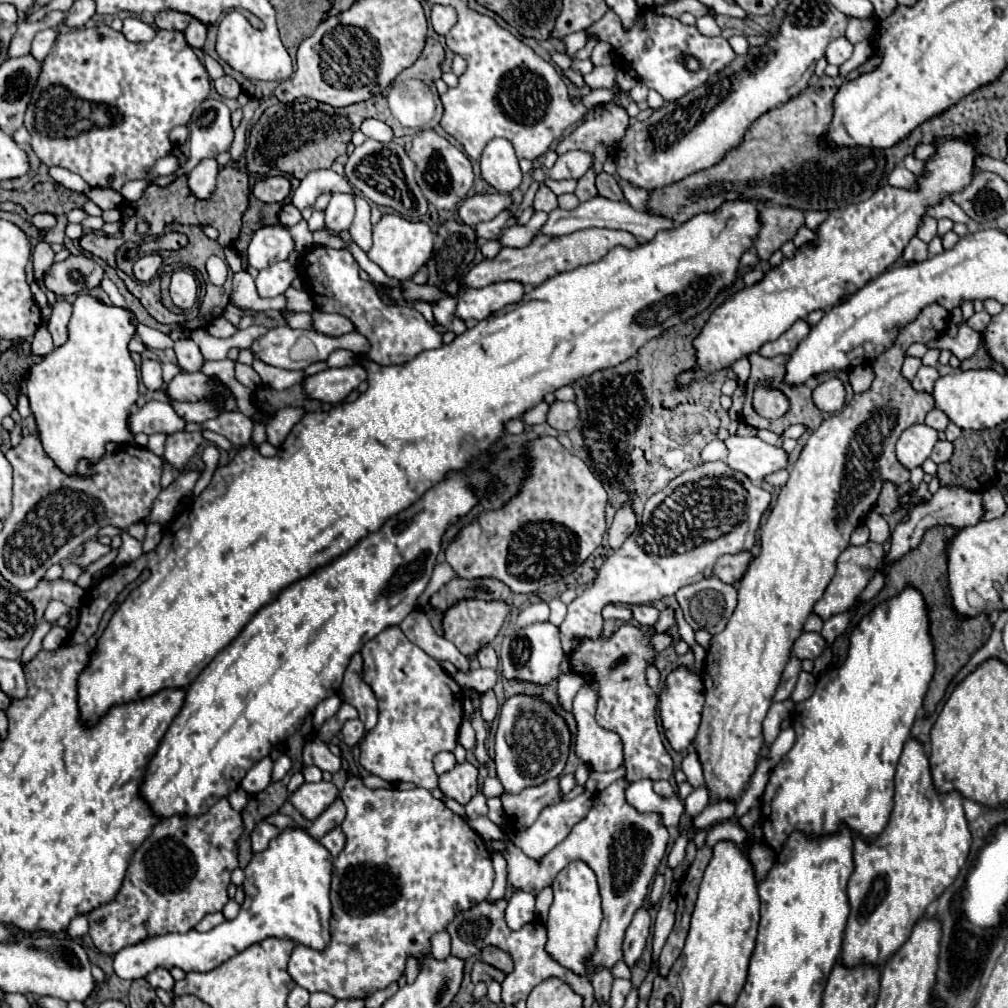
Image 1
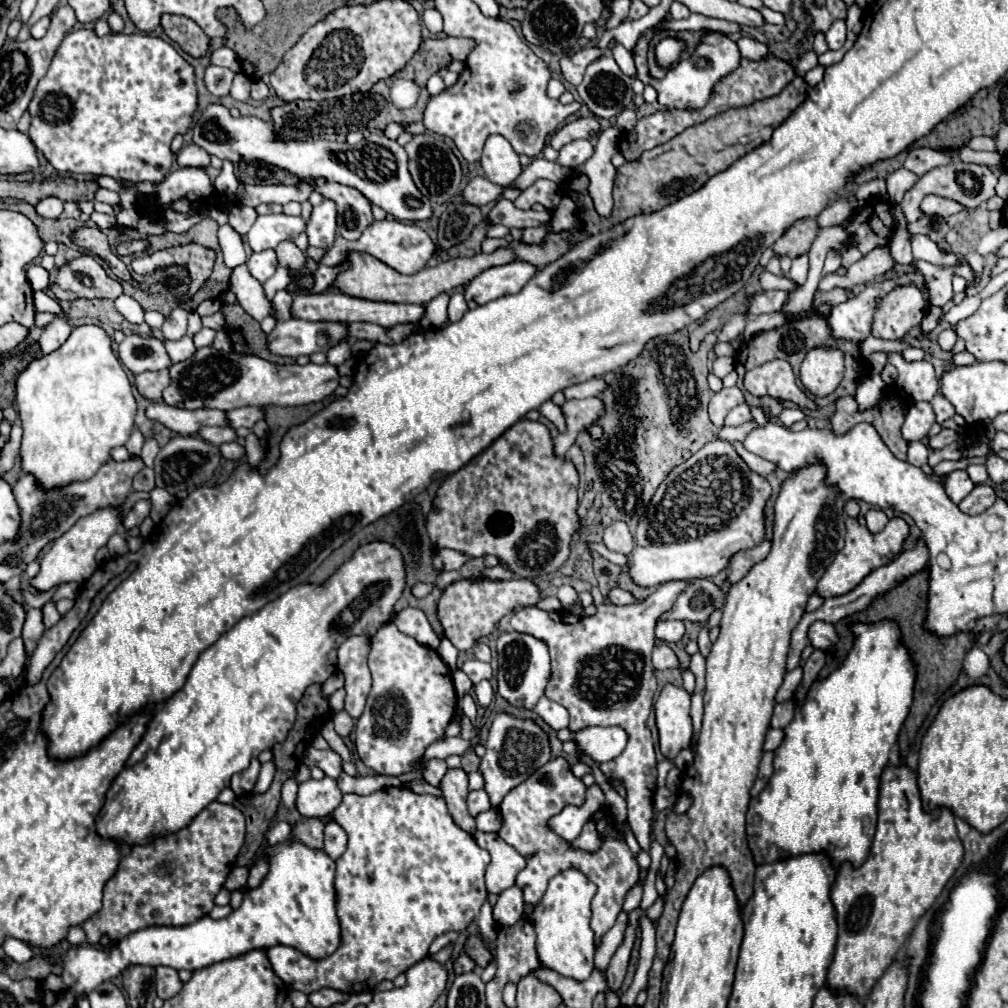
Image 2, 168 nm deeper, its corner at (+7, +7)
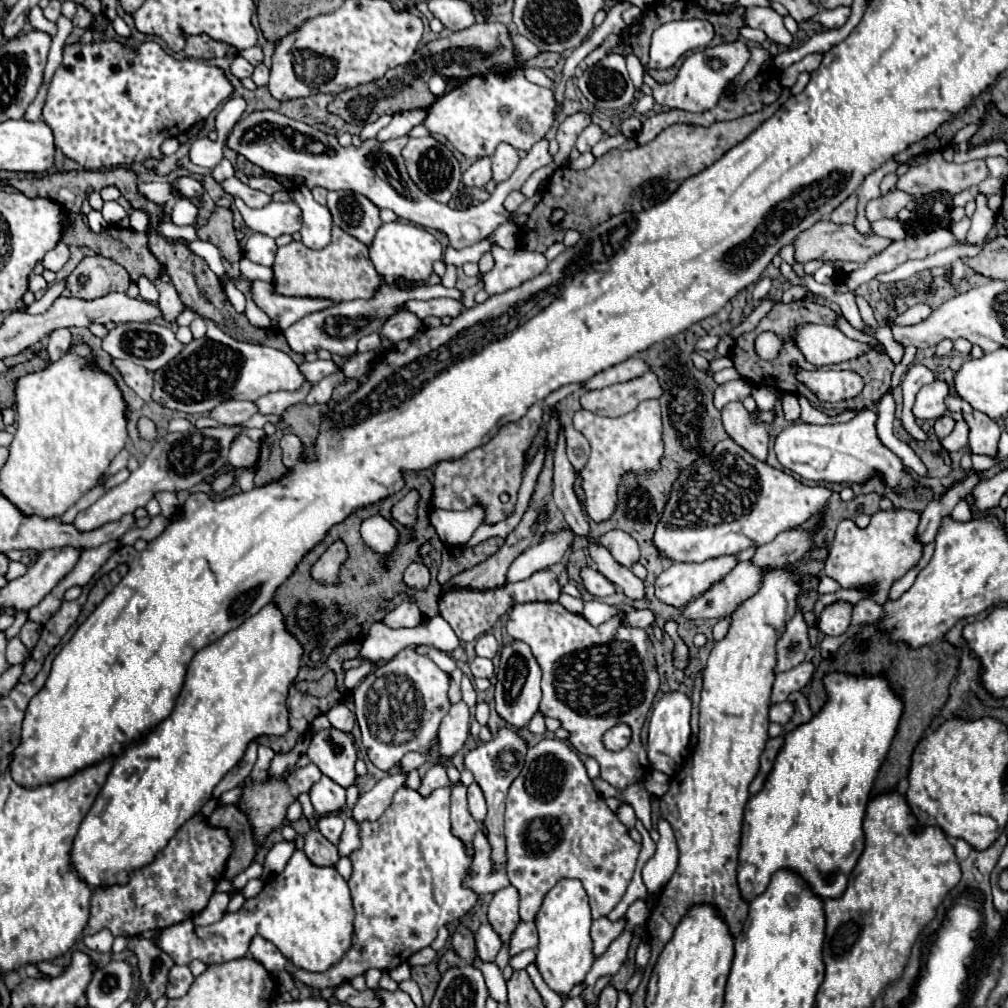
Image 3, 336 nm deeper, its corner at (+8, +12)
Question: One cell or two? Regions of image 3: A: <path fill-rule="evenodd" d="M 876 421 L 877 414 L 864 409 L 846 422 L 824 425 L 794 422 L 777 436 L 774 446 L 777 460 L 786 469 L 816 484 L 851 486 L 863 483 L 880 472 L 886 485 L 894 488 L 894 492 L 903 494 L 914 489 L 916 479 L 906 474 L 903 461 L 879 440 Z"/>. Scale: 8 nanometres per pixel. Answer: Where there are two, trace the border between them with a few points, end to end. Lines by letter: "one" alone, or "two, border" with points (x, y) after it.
A: one

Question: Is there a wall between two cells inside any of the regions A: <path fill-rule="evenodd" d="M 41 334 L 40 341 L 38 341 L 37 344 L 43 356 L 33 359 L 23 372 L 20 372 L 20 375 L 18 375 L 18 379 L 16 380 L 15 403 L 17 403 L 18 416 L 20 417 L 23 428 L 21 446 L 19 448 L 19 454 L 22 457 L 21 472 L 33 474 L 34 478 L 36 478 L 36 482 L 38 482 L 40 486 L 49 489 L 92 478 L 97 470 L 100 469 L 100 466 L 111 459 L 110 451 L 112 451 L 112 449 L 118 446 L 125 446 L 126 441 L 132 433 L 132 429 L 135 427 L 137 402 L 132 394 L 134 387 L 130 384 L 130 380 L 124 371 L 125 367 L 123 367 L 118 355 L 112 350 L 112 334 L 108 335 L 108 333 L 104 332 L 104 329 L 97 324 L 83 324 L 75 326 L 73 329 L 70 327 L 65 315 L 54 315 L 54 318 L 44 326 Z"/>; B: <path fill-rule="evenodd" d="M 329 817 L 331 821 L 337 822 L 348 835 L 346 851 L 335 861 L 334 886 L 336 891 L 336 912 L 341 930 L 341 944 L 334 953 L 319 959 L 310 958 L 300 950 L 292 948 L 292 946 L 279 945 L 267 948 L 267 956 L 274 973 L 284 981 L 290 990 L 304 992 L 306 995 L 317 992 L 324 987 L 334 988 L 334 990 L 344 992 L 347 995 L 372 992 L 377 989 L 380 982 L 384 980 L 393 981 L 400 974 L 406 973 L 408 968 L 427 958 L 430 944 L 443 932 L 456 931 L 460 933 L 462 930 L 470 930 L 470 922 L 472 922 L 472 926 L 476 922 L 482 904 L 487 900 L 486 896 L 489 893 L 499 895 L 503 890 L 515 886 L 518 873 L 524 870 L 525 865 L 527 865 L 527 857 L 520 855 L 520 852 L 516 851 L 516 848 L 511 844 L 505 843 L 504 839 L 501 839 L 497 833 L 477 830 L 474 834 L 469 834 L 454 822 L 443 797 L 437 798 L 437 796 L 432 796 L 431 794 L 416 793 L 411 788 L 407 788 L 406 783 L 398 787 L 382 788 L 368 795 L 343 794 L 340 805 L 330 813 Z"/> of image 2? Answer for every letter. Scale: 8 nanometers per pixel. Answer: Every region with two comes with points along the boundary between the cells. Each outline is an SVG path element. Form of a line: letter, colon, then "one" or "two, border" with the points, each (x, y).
A: two, border (72, 328), (65, 340), (57, 348), (43, 355)
B: two, border (473, 834), (475, 841), (489, 855), (490, 859), (484, 872), (488, 893)

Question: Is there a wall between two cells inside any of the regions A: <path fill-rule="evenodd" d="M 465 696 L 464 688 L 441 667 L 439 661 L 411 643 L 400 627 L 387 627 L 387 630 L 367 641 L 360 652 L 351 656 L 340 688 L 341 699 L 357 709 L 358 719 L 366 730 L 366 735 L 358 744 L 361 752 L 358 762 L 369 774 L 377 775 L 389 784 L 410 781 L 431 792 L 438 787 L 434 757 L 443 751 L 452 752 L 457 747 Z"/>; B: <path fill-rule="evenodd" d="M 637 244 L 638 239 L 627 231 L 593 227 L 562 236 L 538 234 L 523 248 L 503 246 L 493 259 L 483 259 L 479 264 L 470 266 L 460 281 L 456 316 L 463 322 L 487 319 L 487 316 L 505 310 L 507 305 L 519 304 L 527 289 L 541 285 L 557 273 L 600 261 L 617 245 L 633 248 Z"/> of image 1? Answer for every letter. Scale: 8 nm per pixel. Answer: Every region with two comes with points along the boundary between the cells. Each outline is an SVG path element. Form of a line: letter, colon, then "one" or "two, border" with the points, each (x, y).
A: two, border (360, 651), (363, 661), (363, 679), (373, 691), (377, 700), (376, 723), (366, 732)
B: two, border (527, 288), (518, 280), (500, 280), (478, 288), (464, 287), (461, 289)

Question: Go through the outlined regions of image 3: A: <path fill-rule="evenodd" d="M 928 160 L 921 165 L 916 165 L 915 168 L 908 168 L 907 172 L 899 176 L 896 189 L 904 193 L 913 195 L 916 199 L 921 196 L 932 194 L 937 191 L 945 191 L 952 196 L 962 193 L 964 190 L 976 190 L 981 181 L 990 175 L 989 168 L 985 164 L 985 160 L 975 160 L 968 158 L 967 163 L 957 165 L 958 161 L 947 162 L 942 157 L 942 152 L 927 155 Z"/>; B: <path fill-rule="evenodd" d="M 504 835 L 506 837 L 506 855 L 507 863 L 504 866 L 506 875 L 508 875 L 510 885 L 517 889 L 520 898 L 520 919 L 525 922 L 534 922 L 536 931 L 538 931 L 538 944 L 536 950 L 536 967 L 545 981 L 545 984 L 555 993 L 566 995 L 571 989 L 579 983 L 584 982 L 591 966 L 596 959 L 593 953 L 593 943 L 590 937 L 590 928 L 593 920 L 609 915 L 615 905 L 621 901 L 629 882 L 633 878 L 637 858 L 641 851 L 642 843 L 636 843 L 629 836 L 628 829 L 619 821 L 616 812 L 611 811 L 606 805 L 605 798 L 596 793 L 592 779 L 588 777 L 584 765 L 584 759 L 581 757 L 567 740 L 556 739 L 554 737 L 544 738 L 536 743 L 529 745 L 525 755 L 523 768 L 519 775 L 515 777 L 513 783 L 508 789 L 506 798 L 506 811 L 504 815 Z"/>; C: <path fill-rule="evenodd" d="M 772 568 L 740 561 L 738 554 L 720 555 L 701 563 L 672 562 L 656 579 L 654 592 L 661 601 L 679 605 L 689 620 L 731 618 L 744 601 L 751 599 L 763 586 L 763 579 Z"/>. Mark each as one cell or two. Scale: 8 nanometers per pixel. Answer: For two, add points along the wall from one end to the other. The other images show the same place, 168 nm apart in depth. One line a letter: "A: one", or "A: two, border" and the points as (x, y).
A: one
B: two, border (594, 919), (582, 885), (576, 878), (566, 877), (561, 878), (543, 897), (534, 922)
C: two, border (739, 562), (710, 587), (682, 608)

